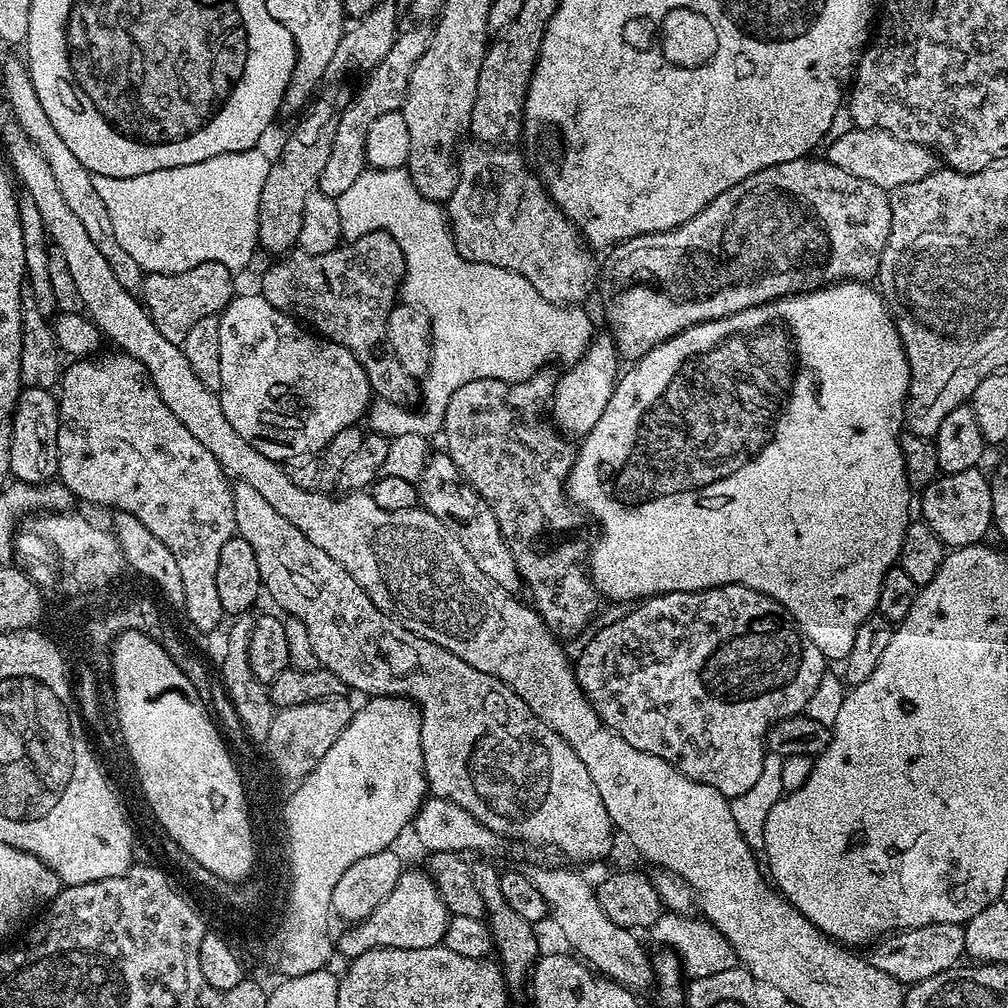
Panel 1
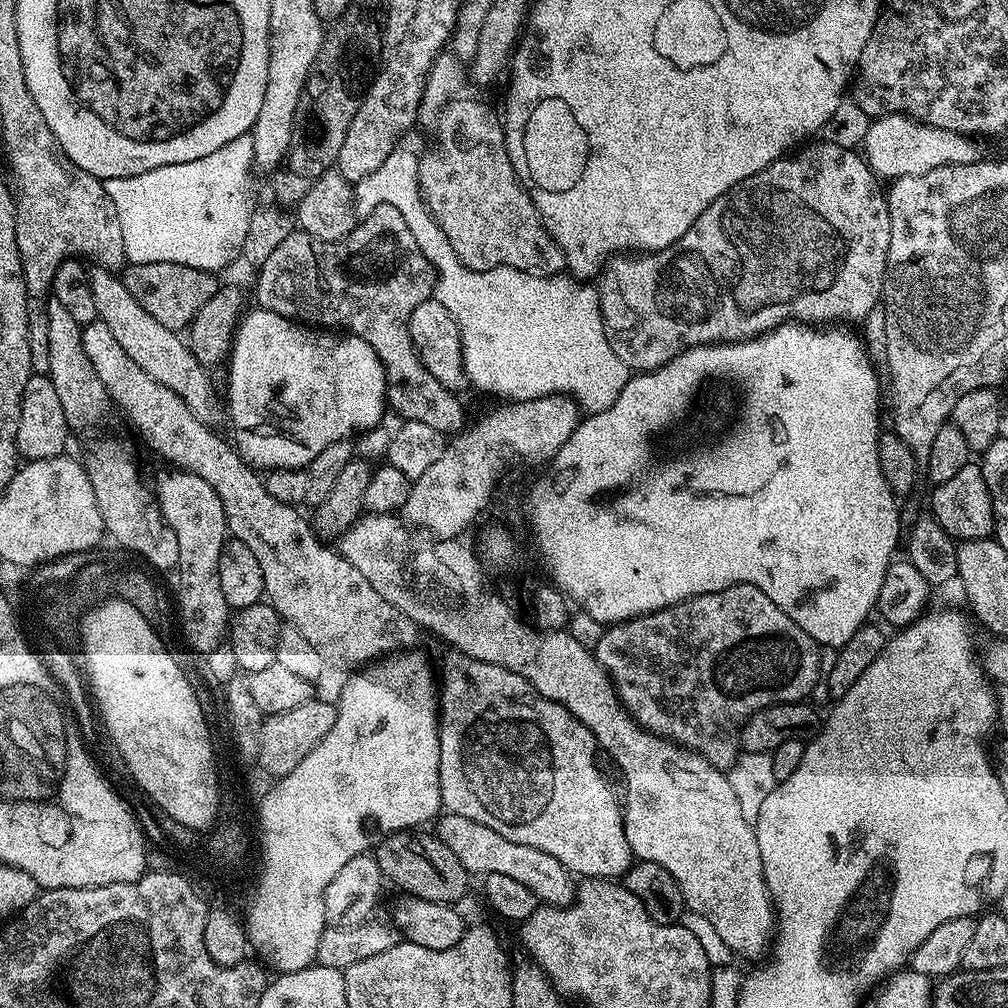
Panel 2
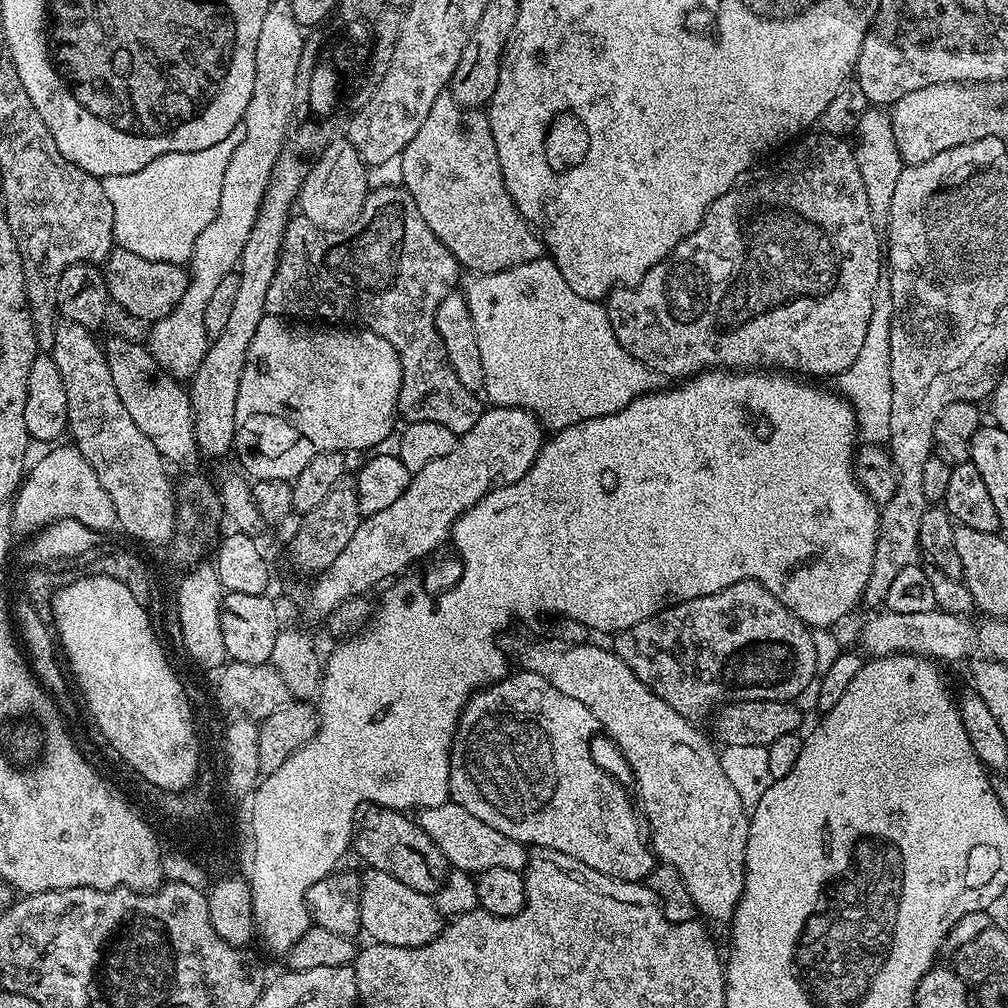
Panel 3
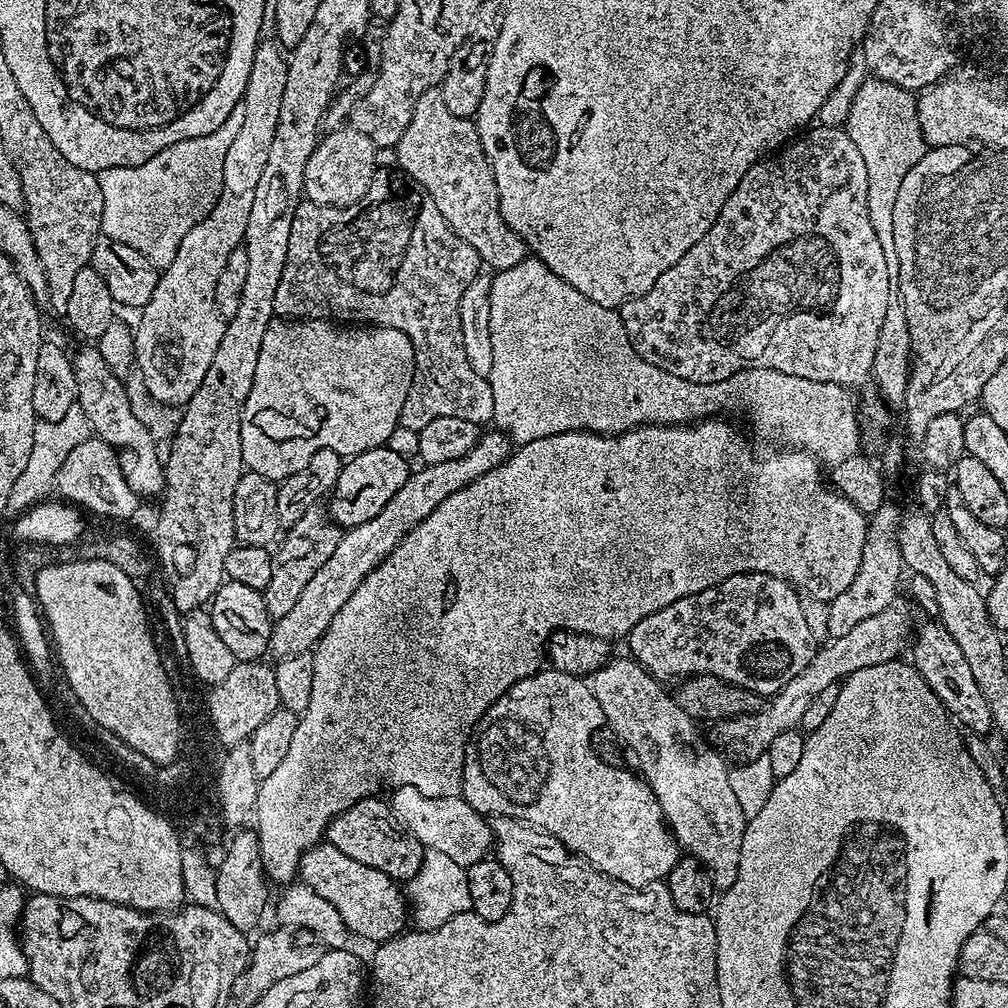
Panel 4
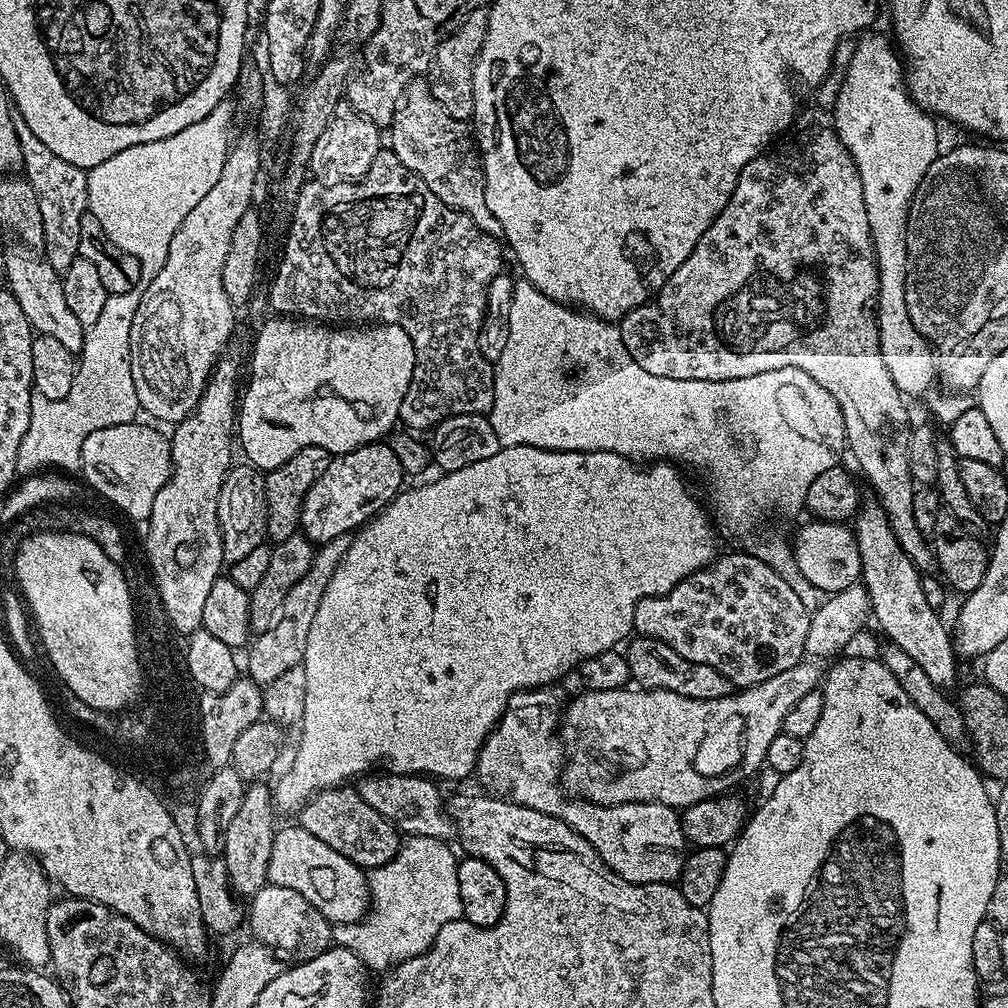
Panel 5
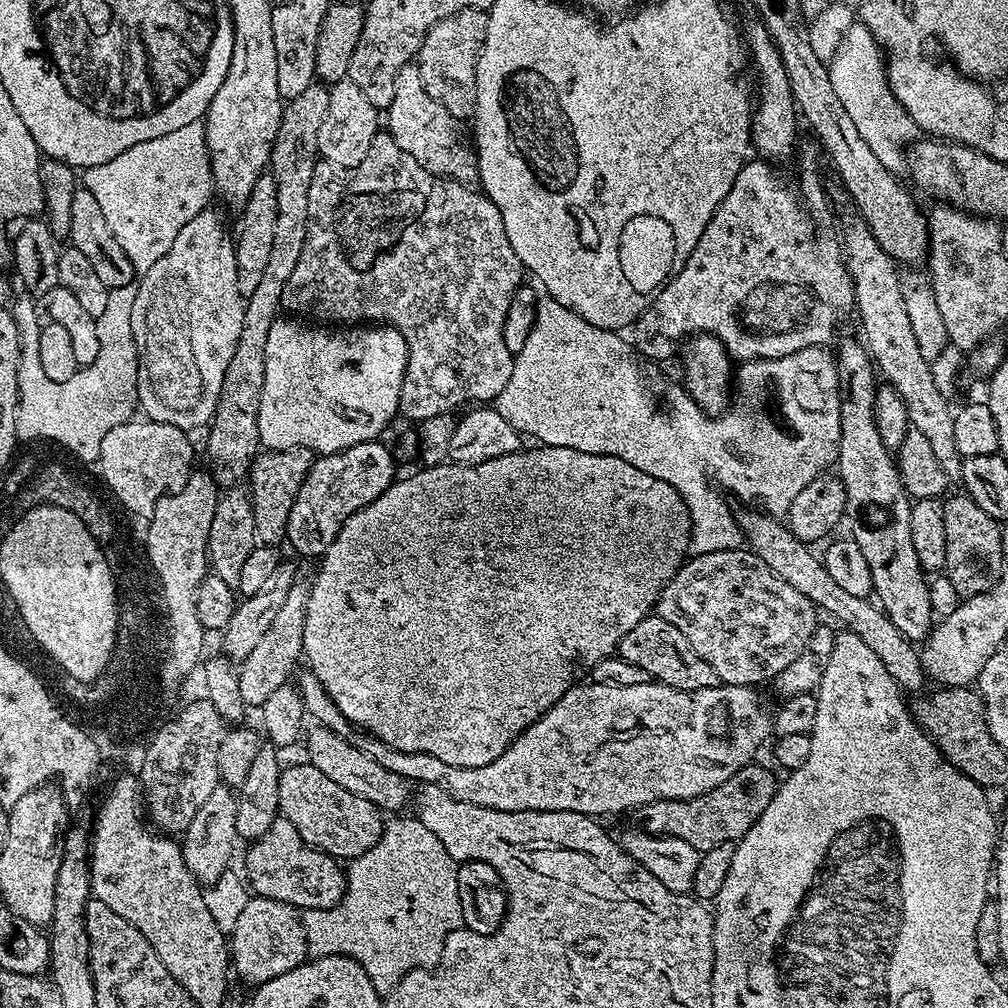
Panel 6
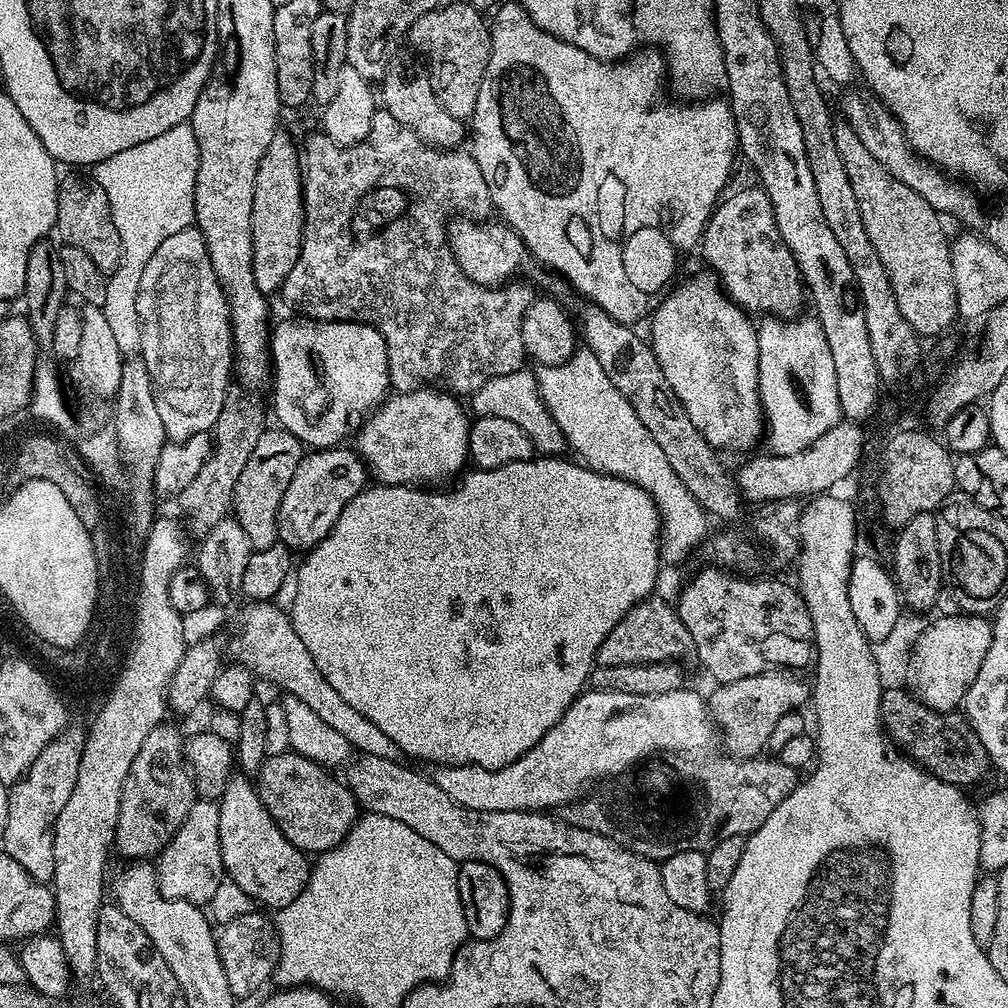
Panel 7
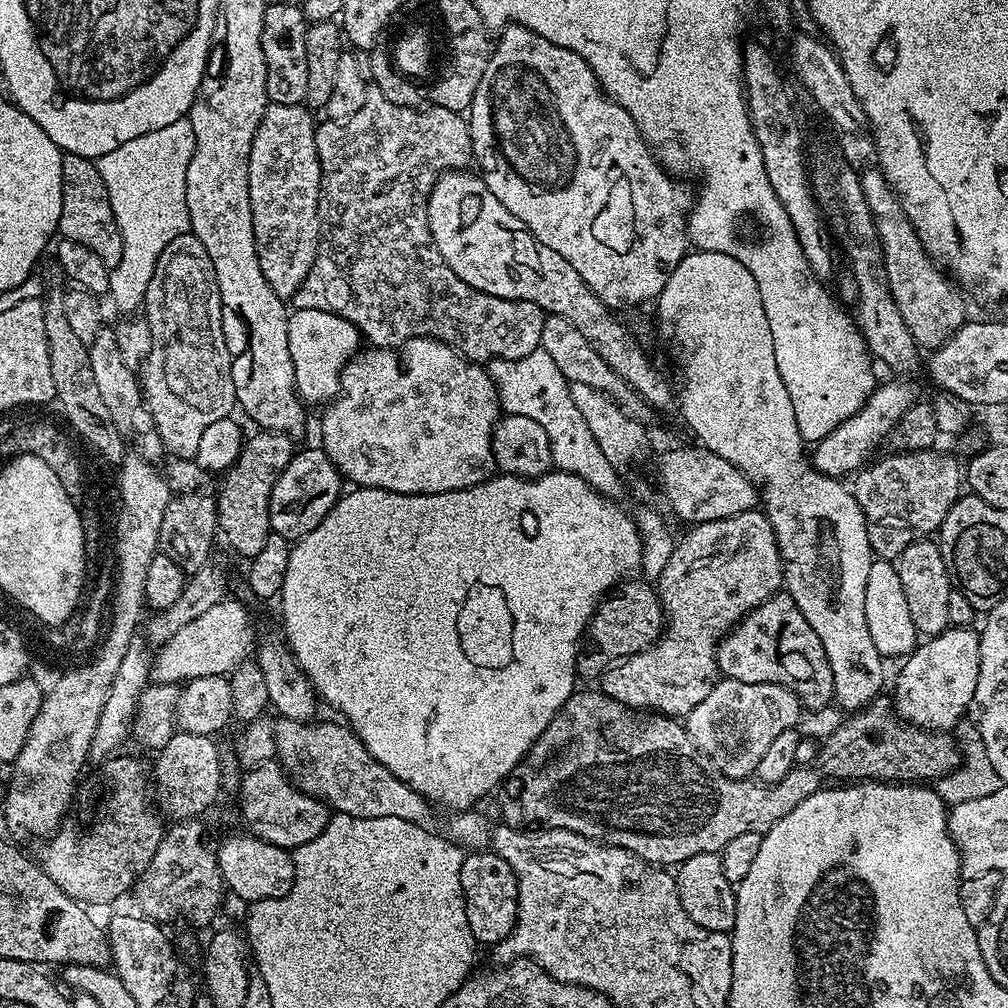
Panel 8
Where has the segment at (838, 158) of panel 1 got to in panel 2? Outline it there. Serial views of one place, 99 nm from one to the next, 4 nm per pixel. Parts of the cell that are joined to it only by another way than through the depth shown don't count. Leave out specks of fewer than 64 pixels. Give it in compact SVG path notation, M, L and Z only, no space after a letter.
M893 114L875 117L869 123L862 143L862 155L877 177L917 176L943 164L965 163L964 144L965 137L959 132L942 130L933 124L922 124L911 116Z

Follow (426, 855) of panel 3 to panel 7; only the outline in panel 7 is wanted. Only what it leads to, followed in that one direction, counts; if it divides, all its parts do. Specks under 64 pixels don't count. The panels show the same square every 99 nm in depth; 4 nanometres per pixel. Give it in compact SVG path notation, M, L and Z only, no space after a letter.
M289 750L282 754L278 754L277 756L268 756L254 780L255 787L258 789L260 801L264 803L266 810L274 818L274 822L278 826L278 830L282 830L282 834L286 834L288 841L290 841L295 848L299 848L300 851L305 854L319 854L326 850L330 850L334 846L338 846L338 842L342 842L342 838L346 838L346 834L353 828L358 819L356 795L349 790L347 783L345 783L343 779L335 780L335 778L328 772L331 771L329 771L325 765L316 764L310 758L306 758L302 754Z

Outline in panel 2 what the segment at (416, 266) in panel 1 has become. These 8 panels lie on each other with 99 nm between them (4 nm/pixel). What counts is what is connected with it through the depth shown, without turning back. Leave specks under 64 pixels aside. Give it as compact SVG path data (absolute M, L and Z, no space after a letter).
M405 146L396 147L366 178L355 181L352 207L357 217L371 214L378 206L389 204L406 218L410 234L418 242L422 254L429 260L436 274L434 299L450 310L450 318L460 331L460 349L464 359L464 375L469 385L481 388L494 396L505 396L508 402L533 400L543 396L571 396L585 413L601 412L614 402L630 379L630 370L614 354L604 333L604 319L600 317L600 294L591 283L581 282L568 274L545 276L534 272L523 272L517 268L491 268L475 272L456 257L450 246L450 238L442 234L438 222L430 214L420 196L418 166L420 156Z

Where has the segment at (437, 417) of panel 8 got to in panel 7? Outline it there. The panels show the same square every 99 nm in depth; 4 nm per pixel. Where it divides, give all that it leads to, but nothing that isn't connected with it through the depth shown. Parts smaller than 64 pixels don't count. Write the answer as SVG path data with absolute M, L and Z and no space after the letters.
M425 386L414 392L389 395L359 425L355 451L359 452L365 469L371 475L373 472L379 483L440 486L443 480L459 477L465 471L469 463L469 413L463 403L456 401L459 399L455 395L439 396L430 389Z

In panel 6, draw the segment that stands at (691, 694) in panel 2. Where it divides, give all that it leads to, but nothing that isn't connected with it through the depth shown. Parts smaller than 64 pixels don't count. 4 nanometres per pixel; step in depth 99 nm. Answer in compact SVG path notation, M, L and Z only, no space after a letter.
M743 547L714 550L714 554L702 554L685 559L676 569L675 574L669 578L668 585L661 590L659 598L656 599L654 612L666 622L670 622L670 626L674 626L675 629L682 632L686 642L690 644L694 654L698 654L698 658L702 658L702 662L710 662L710 666L714 666L714 674L718 674L721 684L747 684L749 686L761 686L760 684L766 683L767 680L768 683L775 681L777 674L786 670L790 666L790 662L794 662L794 658L798 654L796 632L811 633L814 627L812 619L818 616L815 604L811 604L802 594L798 594L798 590L794 590L794 586L786 586L786 582L782 582L782 578L774 575L770 566L766 566L766 562L762 562L762 558L758 558L752 551L745 550Z

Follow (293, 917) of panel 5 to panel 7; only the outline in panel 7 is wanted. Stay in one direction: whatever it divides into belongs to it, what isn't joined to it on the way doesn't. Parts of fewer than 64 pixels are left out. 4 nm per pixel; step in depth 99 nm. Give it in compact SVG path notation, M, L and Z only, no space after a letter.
M251 910L241 917L234 918L229 924L219 929L216 937L218 958L222 960L222 971L226 974L226 986L238 998L252 996L264 980L273 979L276 963L280 957L280 939L276 936L276 926L271 919L263 916L260 910Z

